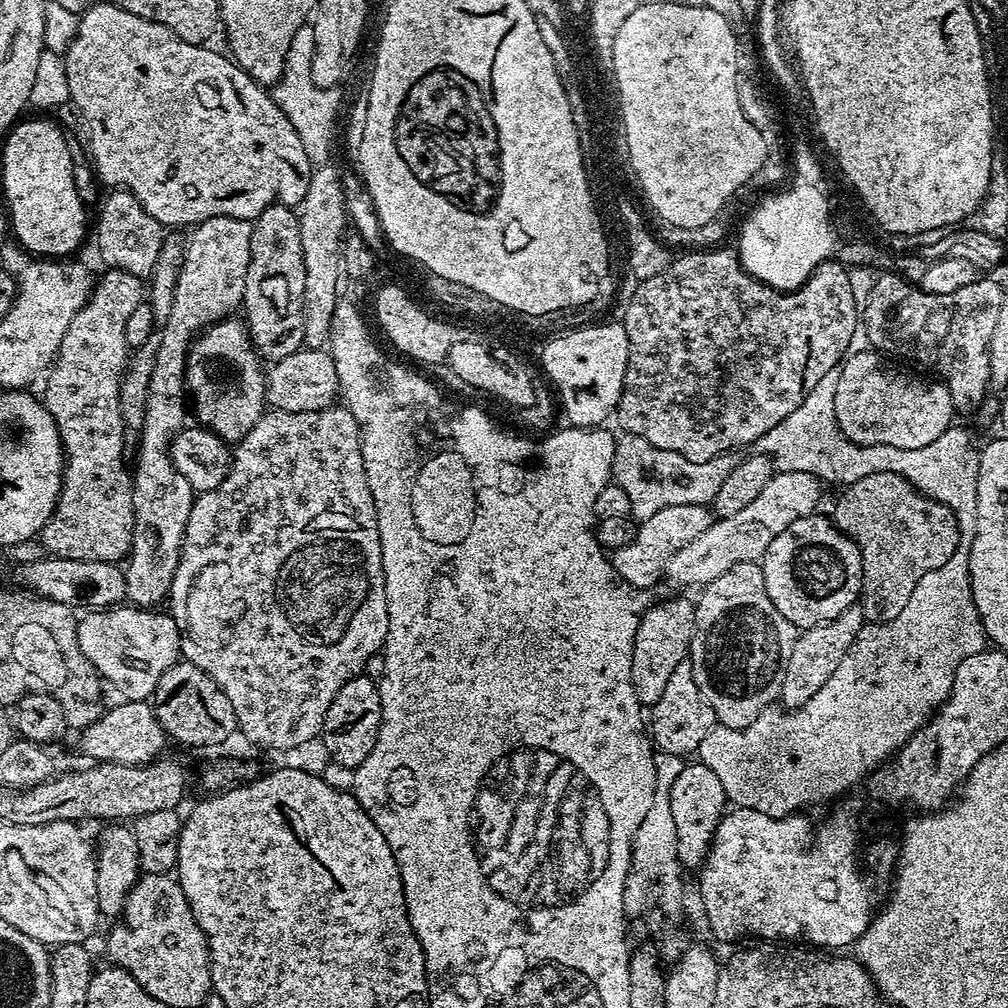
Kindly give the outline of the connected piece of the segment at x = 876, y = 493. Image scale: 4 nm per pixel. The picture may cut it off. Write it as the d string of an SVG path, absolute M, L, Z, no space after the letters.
M893 472L870 474L858 482L847 485L830 511L830 519L846 536L852 537L862 554L862 586L858 607L864 611L865 620L885 620L902 614L914 586L922 582L930 570L938 570L958 546L960 531L956 519L945 504L924 496L909 480Z

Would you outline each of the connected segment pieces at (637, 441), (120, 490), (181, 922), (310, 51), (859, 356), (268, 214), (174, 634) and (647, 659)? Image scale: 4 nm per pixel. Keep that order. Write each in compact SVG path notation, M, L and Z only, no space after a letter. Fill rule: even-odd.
M624 434L616 441L612 474L615 484L622 486L626 498L630 498L632 516L642 521L666 506L708 504L718 494L718 486L722 486L726 474L730 474L733 463L733 457L725 454L702 462L704 468L692 468L694 462L682 458L682 454L658 450L658 446L650 446L646 438ZM688 472L696 472L696 488L688 488ZM680 484L684 484L684 488L680 488Z
M113 267L104 270L101 276L99 273L88 300L70 318L54 363L47 373L48 385L44 388L42 403L54 418L60 444L64 447L64 474L60 481L56 508L42 529L42 544L49 553L57 556L69 556L75 560L120 562L131 549L134 476L129 465L128 468L124 465L126 429L120 413L120 377L130 359L128 319L145 300L146 284L141 277Z
M141 867L125 889L122 903L122 912L116 912L113 916L111 913L95 937L95 959L99 963L101 960L105 969L128 972L130 978L134 978L134 982L142 986L142 990L165 1002L193 1000L205 991L208 980L208 950L204 947L199 929L192 921L184 891L175 875L162 868Z
M305 24L295 32L287 50L283 73L272 88L272 97L297 131L302 147L313 166L329 163L334 144L336 116L340 106L340 91L337 87L324 88L313 78L314 32Z
M875 350L851 354L839 365L838 390L834 394L836 425L855 444L885 444L902 450L930 446L938 434L953 427L950 390L939 382L923 384L904 372L887 368L885 357Z
M277 202L262 210L262 214L251 223L251 257L245 278L242 311L245 312L248 335L257 352L275 362L305 347L306 262L302 262L300 217L289 205Z
M113 606L99 610L84 610L76 621L78 644L102 670L102 674L117 693L125 692L128 698L144 698L156 688L162 670L181 655L182 633L178 618L171 610L149 610L139 606Z
M664 600L653 608L645 607L641 611L634 630L634 682L641 697L651 698L662 690L662 682L689 659L692 643L696 640L696 606L689 600Z

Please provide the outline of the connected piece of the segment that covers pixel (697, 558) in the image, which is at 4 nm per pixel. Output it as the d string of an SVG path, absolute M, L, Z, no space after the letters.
M776 472L772 480L766 482L762 494L758 494L758 498L754 498L746 510L713 519L710 530L698 534L694 542L686 542L686 546L682 546L682 550L678 550L678 554L666 562L666 580L695 589L714 582L718 574L726 574L726 570L730 570L730 566L738 566L738 562L759 561L770 542L774 542L774 538L778 538L778 534L782 534L790 522L798 522L798 518L811 516L817 511L820 488L821 481L805 472Z

